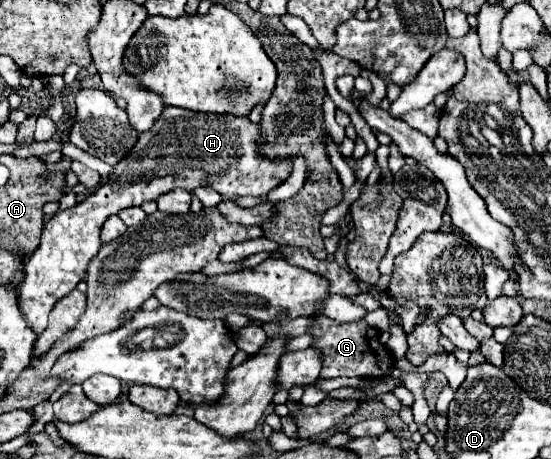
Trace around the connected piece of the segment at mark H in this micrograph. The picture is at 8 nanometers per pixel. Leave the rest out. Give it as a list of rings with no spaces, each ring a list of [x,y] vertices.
[[[166,107],[162,111],[162,117],[158,117],[158,121],[154,123],[154,127],[142,133],[136,147],[114,167],[114,175],[110,177],[106,185],[98,187],[92,195],[88,195],[82,203],[74,205],[72,209],[58,211],[56,215],[46,219],[40,247],[26,261],[24,281],[18,287],[18,305],[30,329],[36,335],[40,335],[48,325],[48,313],[52,311],[56,301],[68,295],[86,277],[86,267],[90,259],[96,257],[98,249],[102,247],[100,227],[110,215],[120,213],[124,207],[142,205],[144,201],[156,201],[160,195],[172,189],[194,191],[196,187],[206,185],[218,191],[224,199],[234,199],[236,195],[266,195],[270,189],[280,185],[288,177],[292,163],[290,161],[274,163],[274,161],[266,161],[258,157],[256,145],[254,145],[256,139],[258,139],[258,125],[250,123],[248,117],[230,117],[230,115],[218,117],[208,113],[194,113],[180,107]]]

